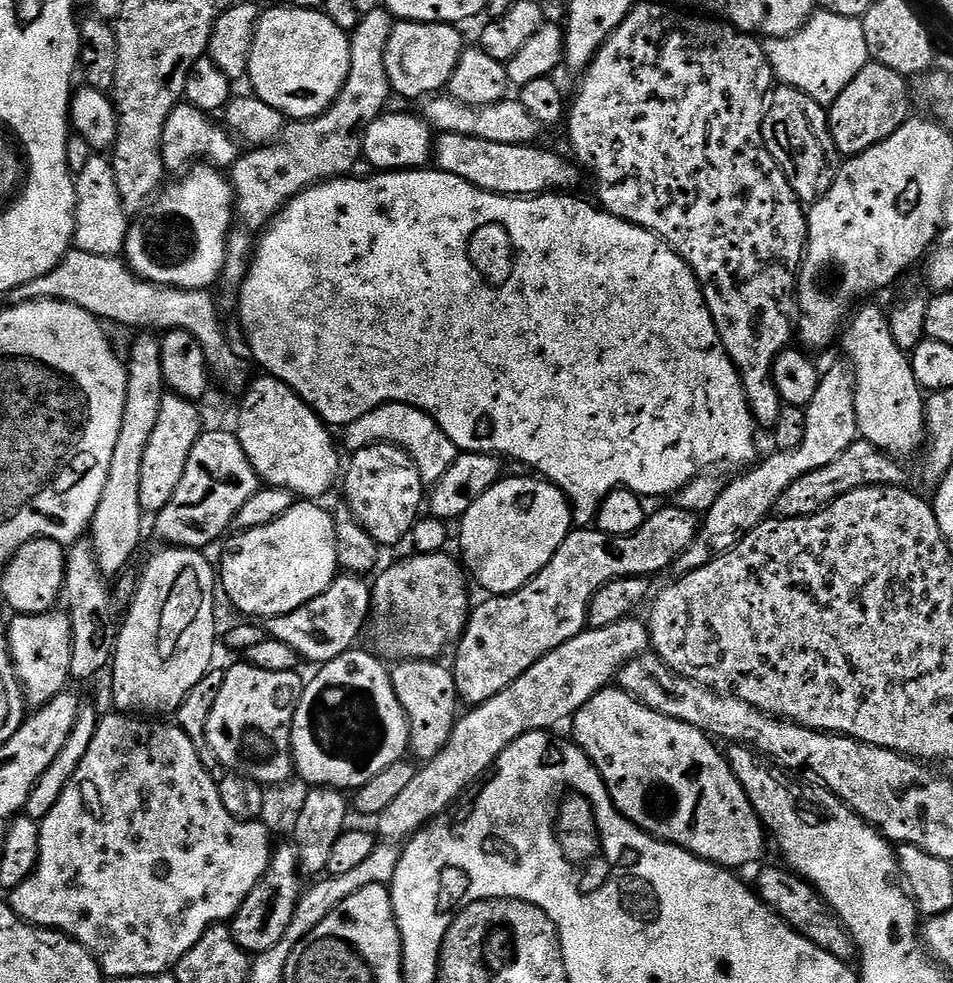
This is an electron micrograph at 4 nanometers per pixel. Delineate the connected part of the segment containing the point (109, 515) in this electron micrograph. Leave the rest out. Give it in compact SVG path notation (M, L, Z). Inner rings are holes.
M136 340L132 353L126 356L128 385L124 391L122 430L118 430L118 442L114 442L114 454L110 458L110 470L106 474L106 486L102 486L102 498L90 525L90 543L96 564L105 578L119 577L128 559L140 548L144 536L144 504L140 494L142 480L142 454L146 454L146 442L154 434L158 422L158 410L166 394L162 374L160 340Z

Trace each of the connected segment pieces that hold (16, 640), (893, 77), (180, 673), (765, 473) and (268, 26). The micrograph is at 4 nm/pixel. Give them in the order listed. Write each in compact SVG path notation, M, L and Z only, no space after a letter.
M53 610L39 616L24 616L24 624L16 624L8 632L8 653L16 666L21 688L26 690L29 705L47 704L51 696L65 691L70 684L72 653L72 619L63 611Z
M870 62L861 70L858 78L854 78L854 82L850 82L850 86L838 94L827 113L830 134L841 157L857 156L900 129L910 116L908 84L909 81L890 70L890 66Z
M175 546L161 547L161 552L156 552L144 564L144 573L140 576L140 584L135 585L130 597L132 605L128 608L128 617L124 620L124 625L119 625L116 643L114 645L114 655L110 661L110 677L113 682L113 705L124 714L156 714L152 712L175 713L180 707L182 698L202 682L202 678L213 667L212 655L216 652L216 592L218 596L218 572L210 561L204 557L203 551L195 548L177 548Z
M847 367L844 368L832 368L821 375L814 399L804 409L806 430L799 446L789 452L773 451L769 460L762 461L757 468L749 467L749 472L738 477L733 484L728 482L723 485L720 497L710 506L702 520L703 527L705 524L709 528L708 537L692 544L676 559L675 567L680 568L681 573L706 566L720 553L733 548L742 537L750 534L762 521L769 519L771 512L768 511L777 507L786 486L810 474L810 470L827 466L838 458L838 454L850 450L850 446L860 436L860 427L854 406L856 381L853 373Z
M281 6L261 11L248 59L246 80L252 83L251 91L289 121L322 115L338 98L350 74L348 37L323 10Z

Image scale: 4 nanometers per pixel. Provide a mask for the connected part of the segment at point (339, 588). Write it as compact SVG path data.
M340 574L325 592L310 602L298 606L290 614L271 617L266 632L271 639L286 642L301 661L309 660L319 666L353 651L357 647L356 635L361 635L374 603L369 581L356 574Z

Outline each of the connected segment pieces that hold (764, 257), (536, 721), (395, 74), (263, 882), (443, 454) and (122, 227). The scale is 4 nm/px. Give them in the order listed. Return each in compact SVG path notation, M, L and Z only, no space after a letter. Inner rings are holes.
M637 3L622 22L622 26L618 26L618 30L614 30L614 34L610 34L608 41L600 47L590 66L584 69L579 77L581 80L576 88L576 97L573 100L571 97L566 108L568 144L572 147L570 156L587 175L588 172L592 175L592 184L596 187L595 199L604 212L614 214L626 222L637 224L656 236L661 236L692 267L692 273L696 275L700 289L704 291L704 301L708 304L712 321L716 323L718 338L726 354L732 359L732 365L740 373L742 390L746 394L752 417L761 429L771 430L778 422L782 407L780 395L772 381L772 367L778 353L789 347L794 340L796 277L800 275L804 247L808 245L806 208L794 194L786 174L780 172L778 162L774 162L770 150L766 150L762 126L768 97L774 87L774 77L770 62L764 53L763 43L757 37L741 32L739 28L733 28L731 24L719 18L705 18L700 14L680 12L671 12L660 4Z
M625 618L605 628L588 628L579 632L577 636L570 638L570 642L558 646L553 652L546 654L538 662L534 662L534 666L530 666L526 674L522 674L510 686L506 686L506 690L494 694L494 698L486 702L469 707L468 713L465 716L463 713L452 727L446 746L442 746L442 750L433 760L417 767L414 778L401 790L398 798L394 798L394 802L390 802L390 806L386 806L386 810L380 812L378 823L380 823L381 833L379 832L379 835L388 842L407 841L415 836L428 821L433 820L435 816L443 816L449 808L453 807L461 799L460 791L467 784L474 783L475 785L495 765L499 756L520 736L524 736L527 732L552 730L555 724L562 723L564 719L565 723L575 716L582 705L590 698L594 698L594 694L598 694L613 683L621 666L634 657L642 655L643 652L649 651L649 625L645 621L643 624L642 621L636 619Z
M413 20L393 23L390 42L386 42L386 78L390 78L393 93L397 97L428 98L447 89L466 47L460 31L455 24L423 24Z
M291 843L288 844L281 848L279 845L273 851L266 874L258 882L258 886L250 890L240 909L232 915L230 927L234 942L238 942L238 946L242 946L242 950L249 954L259 954L270 950L270 946L278 946L278 942L282 942L282 934L286 934L286 926L290 926L294 918L296 903L299 902L302 891L302 873L300 853Z
M383 404L358 418L354 423L343 429L344 444L349 453L354 453L360 448L371 444L392 444L401 448L410 459L416 463L416 469L425 485L431 486L450 470L450 466L456 461L458 449L450 438L438 426L434 417L427 416L422 410L418 410L409 404Z
M90 163L83 170L75 173L74 179L76 182L75 247L90 254L102 254L103 256L123 253L124 239L128 233L130 220L120 201L111 163Z

